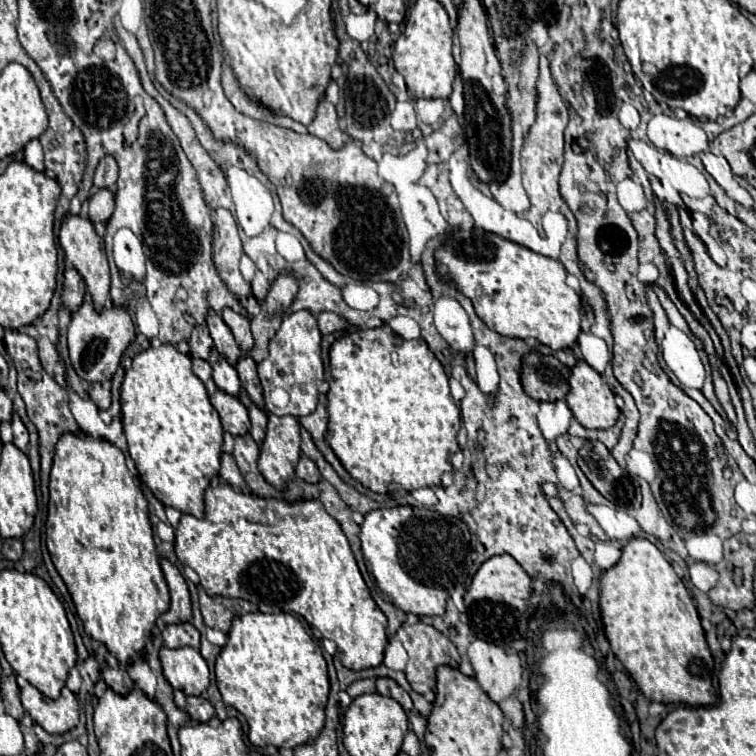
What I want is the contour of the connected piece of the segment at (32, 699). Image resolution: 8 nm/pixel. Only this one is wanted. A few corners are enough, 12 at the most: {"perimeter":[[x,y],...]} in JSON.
{"perimeter":[[27,683],[21,703],[47,733],[79,725],[79,705],[67,687],[49,699]]}

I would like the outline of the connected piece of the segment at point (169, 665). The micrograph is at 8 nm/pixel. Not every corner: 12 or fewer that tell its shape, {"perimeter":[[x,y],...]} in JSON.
{"perimeter":[[161,647],[163,675],[185,695],[207,691],[197,649]]}

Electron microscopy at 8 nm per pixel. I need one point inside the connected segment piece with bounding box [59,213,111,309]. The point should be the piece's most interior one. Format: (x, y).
(84, 249)

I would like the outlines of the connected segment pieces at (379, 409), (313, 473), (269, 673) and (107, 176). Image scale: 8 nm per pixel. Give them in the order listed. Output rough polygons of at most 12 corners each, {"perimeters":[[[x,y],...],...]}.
{"perimeters":[[[387,323],[329,349],[327,443],[379,493],[459,449],[447,373]],[[301,455],[295,475],[317,483],[321,477],[317,465]],[[243,613],[215,663],[255,747],[325,725],[321,647],[289,613]],[[105,155],[95,169],[97,187],[113,187],[119,167]]]}

